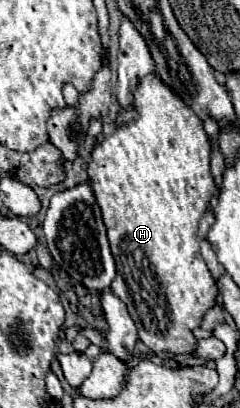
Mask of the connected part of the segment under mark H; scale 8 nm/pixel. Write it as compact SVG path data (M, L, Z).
M157 74L145 76L139 84L135 92L135 108L139 118L119 126L111 136L97 144L91 152L93 160L87 170L117 264L111 292L125 302L135 326L139 318L143 326L143 330L137 330L139 340L149 350L155 354L189 354L195 350L197 342L193 330L201 326L205 312L215 306L217 298L217 282L201 258L197 236L199 220L207 212L209 200L217 194L209 170L211 146L203 122L179 96L173 94L169 86L161 82Z

